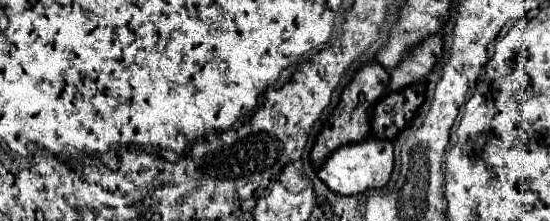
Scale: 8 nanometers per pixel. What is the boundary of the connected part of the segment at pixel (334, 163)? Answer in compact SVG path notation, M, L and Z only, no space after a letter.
M366 139L360 143L350 143L336 149L326 163L320 167L318 177L340 195L358 195L366 189L380 189L388 183L392 173L392 143L388 139Z

